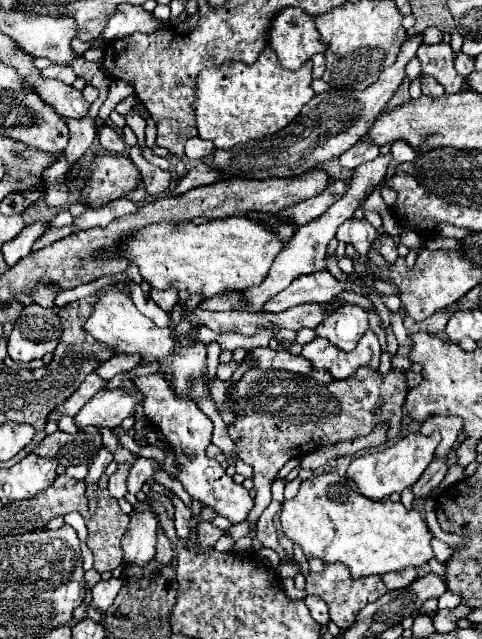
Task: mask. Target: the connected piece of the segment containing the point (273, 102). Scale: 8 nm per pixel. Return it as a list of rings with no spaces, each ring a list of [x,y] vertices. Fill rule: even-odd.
[[[269,46],[253,64],[229,62],[217,68],[205,68],[195,80],[193,108],[199,138],[211,140],[219,150],[229,150],[239,142],[275,134],[285,128],[313,96],[311,62],[303,64],[297,72],[285,70]]]

